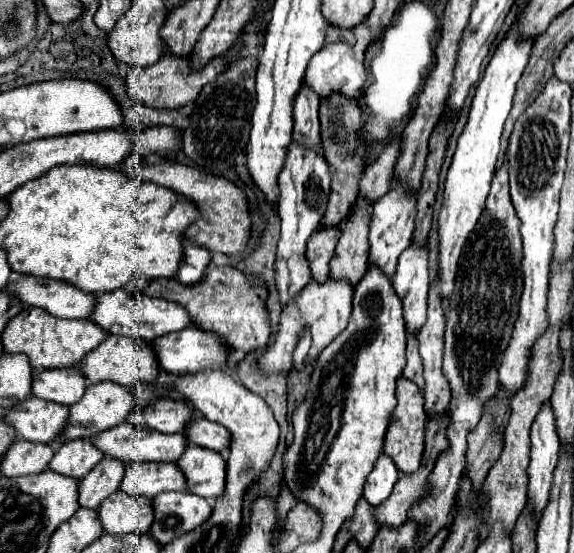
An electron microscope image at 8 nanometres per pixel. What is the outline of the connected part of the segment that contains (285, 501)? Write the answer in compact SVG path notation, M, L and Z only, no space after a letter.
M282 489L276 501L278 501L278 513L280 513L280 519L284 519L286 513L290 511L290 507L298 503L298 499L296 499L288 489Z

